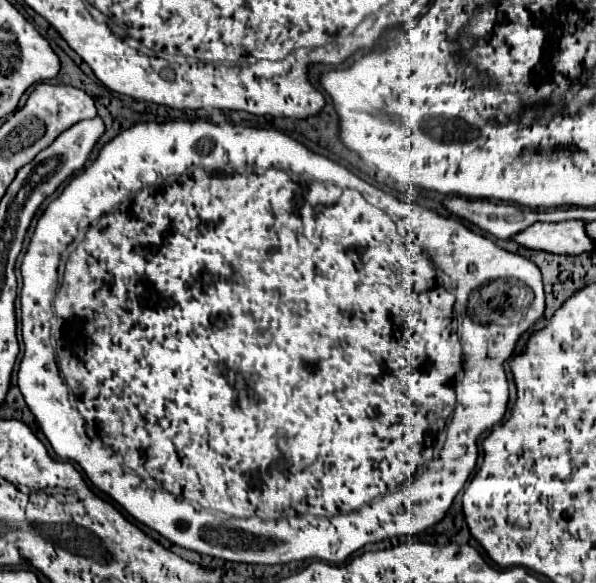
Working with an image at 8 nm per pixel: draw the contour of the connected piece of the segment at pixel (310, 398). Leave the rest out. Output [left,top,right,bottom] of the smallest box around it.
[18,118,544,564]

